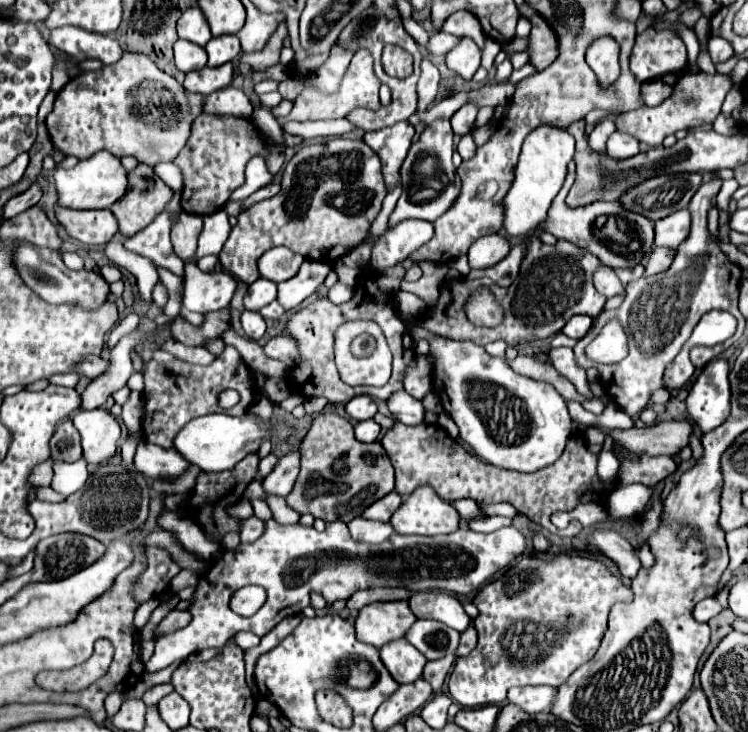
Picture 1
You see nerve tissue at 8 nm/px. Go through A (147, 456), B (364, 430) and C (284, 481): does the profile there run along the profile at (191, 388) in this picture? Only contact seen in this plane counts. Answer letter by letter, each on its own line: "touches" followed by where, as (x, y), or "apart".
A: touches (156, 444)
B: apart
C: apart

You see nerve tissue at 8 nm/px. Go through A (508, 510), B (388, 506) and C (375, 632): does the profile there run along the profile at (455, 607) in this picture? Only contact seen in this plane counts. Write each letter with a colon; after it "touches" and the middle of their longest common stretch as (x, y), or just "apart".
A: apart
B: apart
C: touches (411, 610)

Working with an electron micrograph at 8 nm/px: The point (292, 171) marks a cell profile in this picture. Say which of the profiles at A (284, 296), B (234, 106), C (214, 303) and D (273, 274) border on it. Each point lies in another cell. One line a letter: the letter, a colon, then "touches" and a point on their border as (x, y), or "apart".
A: touches (319, 260)
B: apart
C: touches (232, 276)
D: touches (277, 246)

